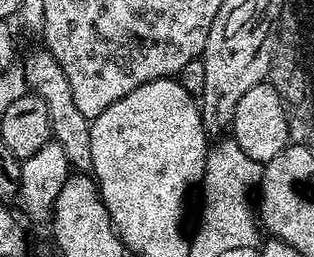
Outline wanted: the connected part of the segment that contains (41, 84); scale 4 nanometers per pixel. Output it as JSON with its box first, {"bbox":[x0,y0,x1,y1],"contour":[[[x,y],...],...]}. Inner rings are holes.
{"bbox":[22,46,92,174],"contour":[[[37,46],[24,60],[22,65],[24,83],[38,98],[46,102],[49,111],[50,124],[52,126],[51,139],[66,150],[66,158],[69,165],[77,173],[88,174],[92,171],[92,159],[90,158],[90,121],[87,120],[74,102],[74,94],[70,92],[70,81],[66,78],[62,66],[58,66],[58,58],[50,54],[48,49]]]}

